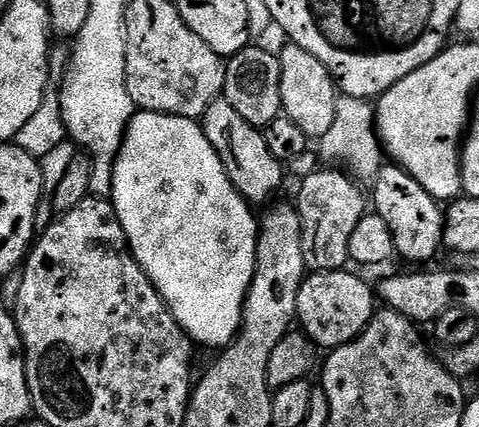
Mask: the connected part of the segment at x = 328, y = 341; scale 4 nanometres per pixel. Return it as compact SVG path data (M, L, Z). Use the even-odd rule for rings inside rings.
M347 268L335 269L329 273L309 272L298 291L296 321L313 345L324 351L331 351L349 345L363 333L378 312L378 297L356 273Z

